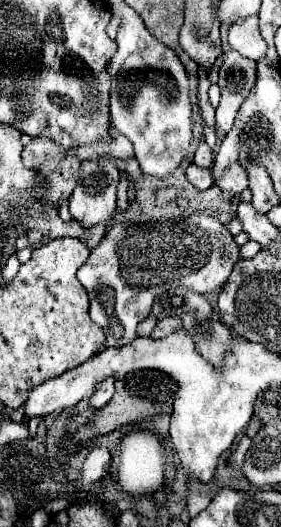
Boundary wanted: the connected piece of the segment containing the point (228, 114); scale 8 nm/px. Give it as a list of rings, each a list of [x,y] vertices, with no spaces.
[[[235,50],[223,54],[223,62],[219,68],[219,88],[221,88],[221,102],[217,106],[217,132],[227,134],[233,126],[235,114],[243,100],[247,98],[249,90],[255,84],[255,62],[241,56]]]

